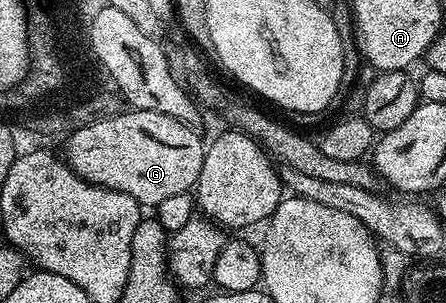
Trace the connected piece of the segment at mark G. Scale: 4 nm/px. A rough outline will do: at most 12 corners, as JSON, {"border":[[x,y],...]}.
{"border":[[151,110],[68,133],[88,184],[156,206],[196,189],[206,145]]}

